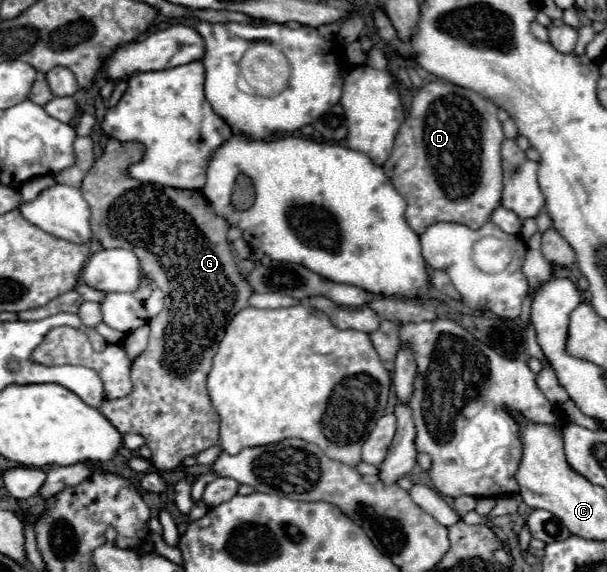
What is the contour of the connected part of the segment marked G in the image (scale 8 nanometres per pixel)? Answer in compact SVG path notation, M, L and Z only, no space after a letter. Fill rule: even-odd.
M111 138L111 140L107 142L107 148L105 148L103 156L95 160L95 164L91 166L91 170L89 170L87 176L83 178L81 194L83 194L83 198L87 200L89 208L91 208L91 230L93 230L93 238L101 244L101 248L125 248L125 250L131 250L131 252L139 258L143 276L147 276L149 280L153 280L153 282L169 296L169 302L171 302L171 298L173 298L173 302L179 302L179 310L161 310L161 314L155 316L155 318L151 320L151 326L149 326L149 328L151 328L151 334L149 334L151 342L149 342L147 348L133 360L133 366L131 366L131 382L133 382L131 394L125 396L125 398L119 398L119 400L105 400L105 402L101 404L99 410L101 410L101 414L103 414L103 416L105 416L121 434L129 434L129 432L141 434L141 436L145 438L145 444L147 444L149 450L151 450L151 462L153 462L153 466L155 466L157 470L165 472L165 470L177 468L185 456L193 456L193 454L197 454L197 452L201 452L201 450L205 450L205 448L209 448L209 446L215 446L217 440L219 440L219 416L217 416L217 412L213 410L213 404L211 404L211 398L209 398L205 380L207 380L207 374L209 374L209 370L211 370L211 360L213 360L213 356L215 356L215 352L217 352L217 344L219 344L219 340L221 340L223 334L225 334L227 318L231 320L239 310L243 310L243 308L247 306L247 300L249 300L249 296L253 294L253 288L251 288L251 284L247 282L247 278L241 274L241 270L237 268L237 264L235 264L235 260L233 260L233 254L231 254L231 250L229 250L229 242L227 242L227 230L229 230L229 226L225 224L223 218L217 218L217 216L211 212L211 208L209 208L209 204L205 202L203 194L197 192L197 190L177 190L177 188L161 188L161 192L159 192L159 186L143 184L143 182L137 182L137 180L129 178L129 176L125 174L125 168L127 168L127 164L125 164L125 146L129 146L129 144L121 144L121 142L117 142L117 140ZM193 312L195 312L195 326L183 326L185 320L189 320L189 316L193 316Z

